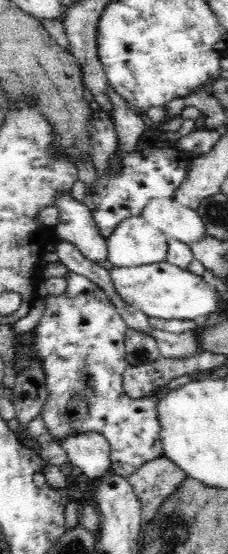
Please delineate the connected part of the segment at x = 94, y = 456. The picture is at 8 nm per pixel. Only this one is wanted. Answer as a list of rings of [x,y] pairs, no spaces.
[[[79,432],[65,436],[59,445],[68,454],[73,466],[78,466],[88,478],[100,478],[111,468],[111,446],[98,432]]]

